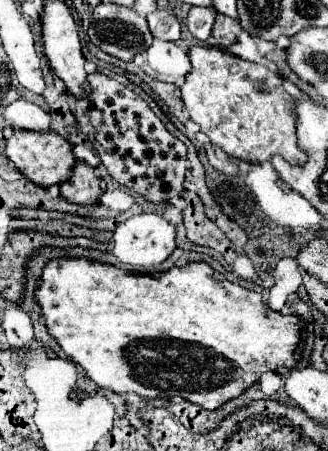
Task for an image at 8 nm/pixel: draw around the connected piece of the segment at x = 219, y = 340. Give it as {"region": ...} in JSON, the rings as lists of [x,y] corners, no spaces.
{"region":[[[60,257],[60,259],[50,259],[40,277],[40,285],[34,291],[34,297],[38,305],[42,307],[42,317],[46,319],[46,329],[48,333],[58,341],[66,357],[74,363],[78,363],[86,375],[100,387],[100,389],[110,389],[114,393],[138,393],[144,399],[154,399],[154,397],[172,397],[180,395],[182,399],[202,405],[204,409],[216,409],[224,405],[224,401],[230,401],[232,397],[238,397],[244,389],[250,385],[258,383],[260,375],[264,371],[276,371],[278,367],[296,367],[298,363],[298,343],[302,341],[300,331],[304,329],[304,323],[296,315],[280,315],[272,309],[268,309],[256,291],[248,291],[236,283],[230,283],[222,273],[214,271],[208,263],[198,261],[198,263],[188,263],[184,267],[170,267],[164,273],[152,273],[152,275],[142,275],[142,273],[126,273],[118,269],[116,265],[94,261],[88,257]]]}

